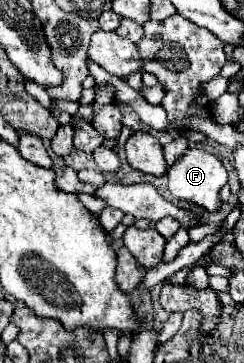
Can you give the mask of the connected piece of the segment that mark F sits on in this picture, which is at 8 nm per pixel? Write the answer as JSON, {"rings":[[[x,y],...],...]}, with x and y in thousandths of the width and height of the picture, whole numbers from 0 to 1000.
{"rings":[[[811,408],[762,413],[754,430],[689,468],[689,490],[697,490],[689,523],[713,545],[803,562],[803,567],[820,567],[820,573],[836,573],[844,584],[869,584],[869,590],[910,579],[918,556],[902,551],[902,523],[934,501],[934,474],[877,424],[861,424],[844,413],[811,413]]]}

